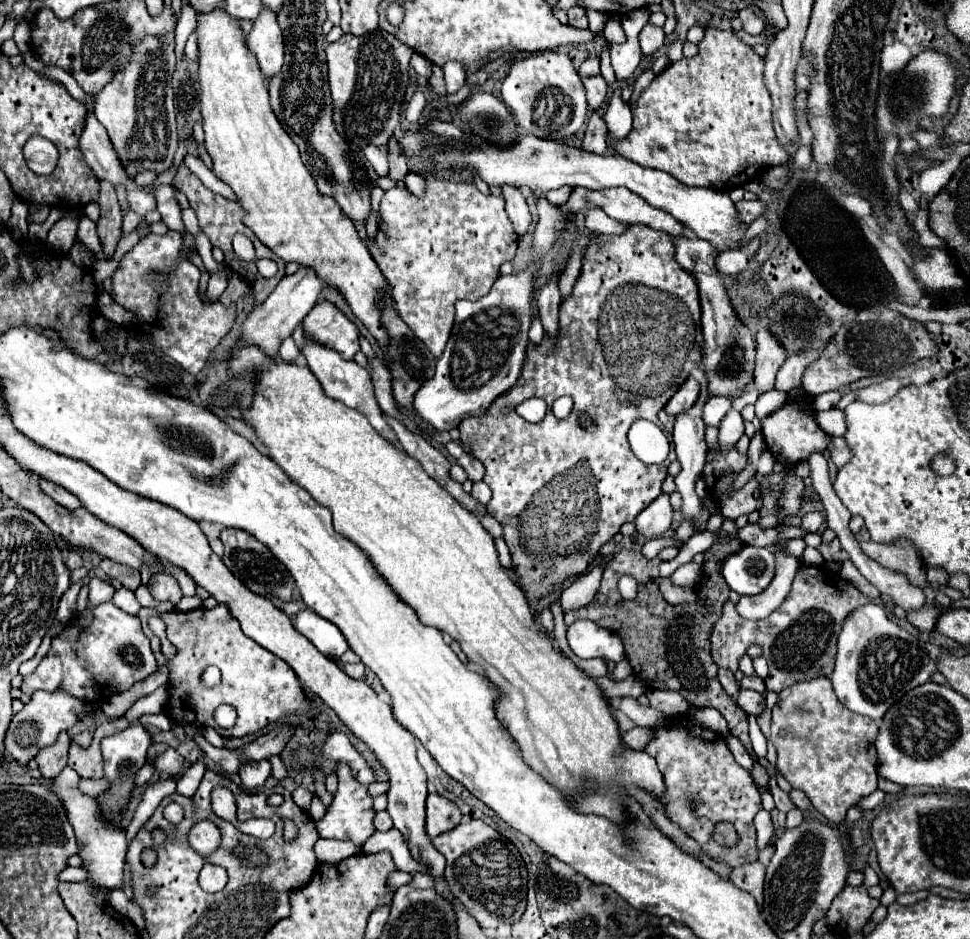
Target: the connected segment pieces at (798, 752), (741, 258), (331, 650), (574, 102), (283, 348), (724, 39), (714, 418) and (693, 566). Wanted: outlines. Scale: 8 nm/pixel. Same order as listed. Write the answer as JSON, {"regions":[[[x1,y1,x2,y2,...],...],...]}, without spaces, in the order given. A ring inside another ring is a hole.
{"regions":[[[828,677,786,687,772,709,772,743,778,753,778,771,794,789,804,791,832,825,840,825,846,811,878,787,876,735,878,723,846,709,836,699]],[[742,249,734,251,720,251,716,259,716,267,720,269,720,275,738,275,748,267,748,257]],[[310,609,298,611,292,619,292,625,298,633,302,633,320,653,324,653,328,659,338,659,342,653,348,651,348,643,344,635,338,631,336,625,322,619]],[[552,51,514,61,502,85,502,101,508,105,524,133,558,141,574,135,582,127,588,109,584,85,572,59]],[[292,341,292,343,282,343,280,345,280,351,278,351,278,355,280,355,280,359,282,361,286,361,286,363,294,363,296,361,296,357,300,355,300,351,298,351,298,347,296,347,296,343]],[[708,27,706,33,704,33,704,39,700,43,700,53,692,59,680,59,680,61,674,61,670,63,660,75,654,77,654,81,638,95,636,103,634,103,634,125,632,125,632,131,624,137,624,139,618,139,614,141,612,135,608,133,606,135,606,143,622,157,642,165,642,167,652,167,652,169,660,169,660,171,666,171,670,173,674,179,678,179,680,183,688,185,688,187,714,187,718,191,730,191,734,187,744,187,748,181,754,181,758,177,760,171,772,167,772,165,780,165,788,159,788,153,784,151,784,147,776,141,776,135,774,135,774,127,772,127,772,99,770,99,770,93,764,85,764,61,760,55,756,55,752,51,752,47,748,47,746,43,742,43,732,31,722,31,722,29,716,29,716,27]],[[710,397,704,405,704,423,718,427,726,411,732,407,732,401,726,397]],[[694,561,682,565,676,569,676,573,670,577,676,585,682,585,682,587,696,587,698,585,698,577,702,575,702,567]]]}

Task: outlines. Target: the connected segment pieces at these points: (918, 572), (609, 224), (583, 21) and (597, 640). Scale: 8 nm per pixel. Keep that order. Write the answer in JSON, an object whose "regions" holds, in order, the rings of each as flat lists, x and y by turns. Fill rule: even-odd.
{"regions":[[[866,541,866,543,860,543,860,547,870,559,880,563,882,567,904,573,912,581,920,581,920,589,924,589,928,585,926,571,922,569,922,561,916,557,914,547,910,547,906,541,904,541,904,545,902,543,894,543,894,545,884,543,882,545,882,543]],[[590,209,586,213,586,229,588,231,604,233,604,235,620,235,622,231,626,231,626,227,628,225,610,219,602,209]],[[570,7,568,9,568,19,570,19,572,27,588,29,588,17,586,17,586,11,582,7]],[[588,619,574,621,568,627,568,643,574,655,580,659,602,657,618,663,626,657,622,639,614,631,604,629]]]}

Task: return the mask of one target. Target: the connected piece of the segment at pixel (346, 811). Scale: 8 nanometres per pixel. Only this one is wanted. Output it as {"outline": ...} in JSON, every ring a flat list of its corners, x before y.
{"outline":[[346,763,336,765,336,775,338,775,338,789,334,793,334,801,328,807,326,815,320,821,314,821,314,827,322,839,352,841,358,847,362,847,362,843,374,833,374,825,372,824,372,819,376,815,374,807,372,807,374,799,368,793,368,785,358,783,354,779,354,773,350,771,350,767,346,767]]}

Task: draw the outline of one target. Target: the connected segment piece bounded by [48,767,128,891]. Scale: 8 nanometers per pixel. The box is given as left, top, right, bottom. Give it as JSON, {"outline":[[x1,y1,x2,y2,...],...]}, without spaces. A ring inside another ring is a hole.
{"outline":[[66,767,52,779,52,783,48,787,50,787,50,791,54,791,54,795,58,795,62,799,66,817,70,819,70,825,76,833,76,843,78,843,76,847,86,849,84,851,84,857,86,857,84,869,90,873,90,879,106,891,122,889,124,887,124,859,126,859,126,851,128,851,128,841,126,841,124,829,110,827,110,823,106,823,106,819,102,819,102,811,98,811,98,801,94,797,84,795,78,789,78,781,80,781,78,773,74,773,70,767]]}

